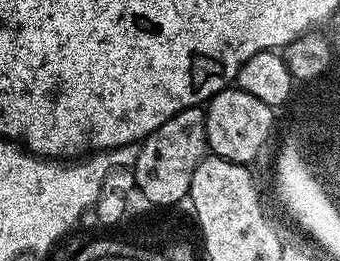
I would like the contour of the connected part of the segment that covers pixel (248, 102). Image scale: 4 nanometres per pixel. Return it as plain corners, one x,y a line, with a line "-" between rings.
227,88
214,95
205,103
206,144
209,153
215,158
229,162
250,164
262,150
262,145
270,138
270,129
275,129
275,111
256,96
237,88

